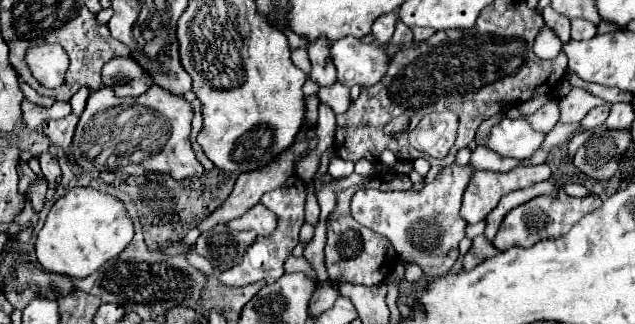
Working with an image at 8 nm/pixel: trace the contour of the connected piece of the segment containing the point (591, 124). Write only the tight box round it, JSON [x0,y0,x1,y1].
[581,103,609,129]

